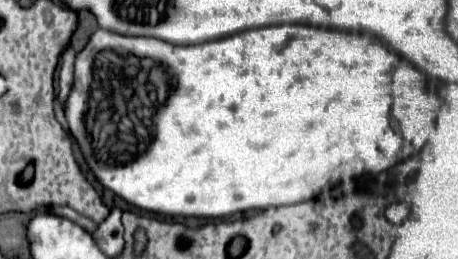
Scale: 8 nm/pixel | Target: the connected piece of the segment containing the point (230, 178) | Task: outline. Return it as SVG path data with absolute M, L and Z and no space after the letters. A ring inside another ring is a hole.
M282 24L282 26L268 26L268 28L256 28L238 32L234 36L204 42L196 46L174 46L156 38L134 38L134 36L120 36L108 30L96 30L82 52L76 54L74 62L74 84L70 88L70 94L64 104L64 116L70 128L70 134L80 146L80 152L98 178L98 182L126 200L128 204L162 214L162 216L182 216L182 218L222 218L236 212L246 210L262 210L268 206L284 206L284 204L296 204L304 198L310 200L318 196L318 192L338 182L344 174L360 176L360 174L378 174L382 170L390 170L398 164L398 154L404 160L418 152L424 142L428 140L428 126L436 120L436 114L440 110L440 100L434 92L426 88L426 78L422 72L418 72L414 66L398 58L394 52L390 52L380 40L366 36L366 34L350 34L350 32L338 32L338 30L326 30L326 28L314 28L314 26L302 26L302 24ZM172 76L172 88L168 90L166 102L156 110L152 116L156 104L158 104L158 92L156 86L170 84ZM142 88L150 88L150 102L148 94Z

